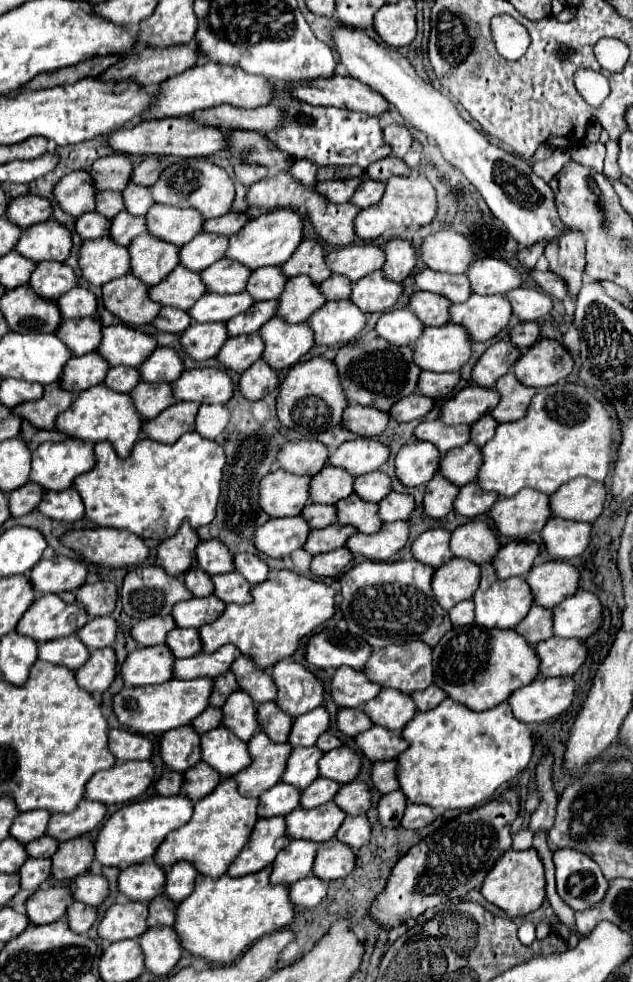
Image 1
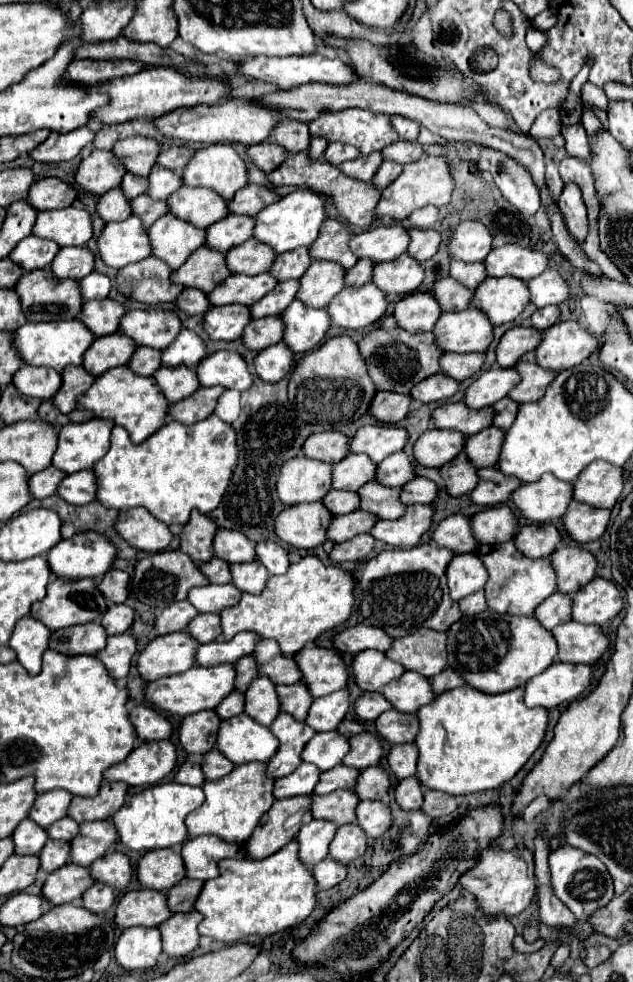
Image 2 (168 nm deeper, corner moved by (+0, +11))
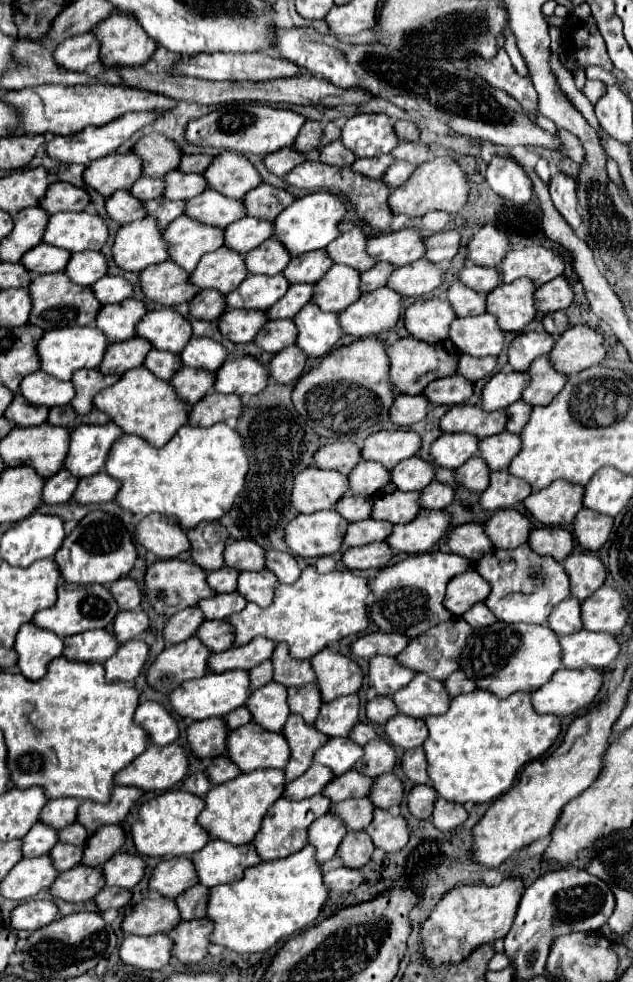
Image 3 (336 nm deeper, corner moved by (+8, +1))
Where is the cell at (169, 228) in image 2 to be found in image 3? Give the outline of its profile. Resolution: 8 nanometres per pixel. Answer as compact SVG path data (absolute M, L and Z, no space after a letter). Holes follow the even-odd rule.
M186 215L174 219L162 233L170 261L180 265L186 273L192 273L202 255L216 251L224 245L222 229L202 225Z

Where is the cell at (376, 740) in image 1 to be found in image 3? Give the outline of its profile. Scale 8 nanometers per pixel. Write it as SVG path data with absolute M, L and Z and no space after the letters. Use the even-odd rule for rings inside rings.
M400 713L386 721L384 731L386 731L390 743L398 749L404 749L404 751L420 747L424 743L424 739L428 737L428 729L424 725L424 719L404 717Z

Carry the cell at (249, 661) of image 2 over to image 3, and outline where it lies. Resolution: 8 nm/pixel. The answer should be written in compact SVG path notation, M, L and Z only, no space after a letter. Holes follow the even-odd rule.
M264 661L262 665L256 665L254 669L248 671L248 675L252 677L252 691L256 691L258 687L262 687L262 685L272 681L272 663Z

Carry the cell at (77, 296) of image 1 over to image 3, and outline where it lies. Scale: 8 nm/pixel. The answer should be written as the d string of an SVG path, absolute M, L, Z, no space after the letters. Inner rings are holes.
M102 277L92 287L94 297L104 303L118 303L122 299L128 299L132 295L132 285L124 277Z

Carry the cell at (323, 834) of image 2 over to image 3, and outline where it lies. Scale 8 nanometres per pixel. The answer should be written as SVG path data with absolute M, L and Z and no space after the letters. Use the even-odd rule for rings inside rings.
M330 813L316 819L308 829L308 843L316 849L316 861L322 865L324 861L332 859L340 841L346 835L346 827L342 821Z

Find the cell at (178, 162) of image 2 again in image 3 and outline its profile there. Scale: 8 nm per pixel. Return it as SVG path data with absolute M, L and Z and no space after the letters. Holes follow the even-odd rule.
M182 155L178 171L180 173L202 173L212 161L212 155Z

